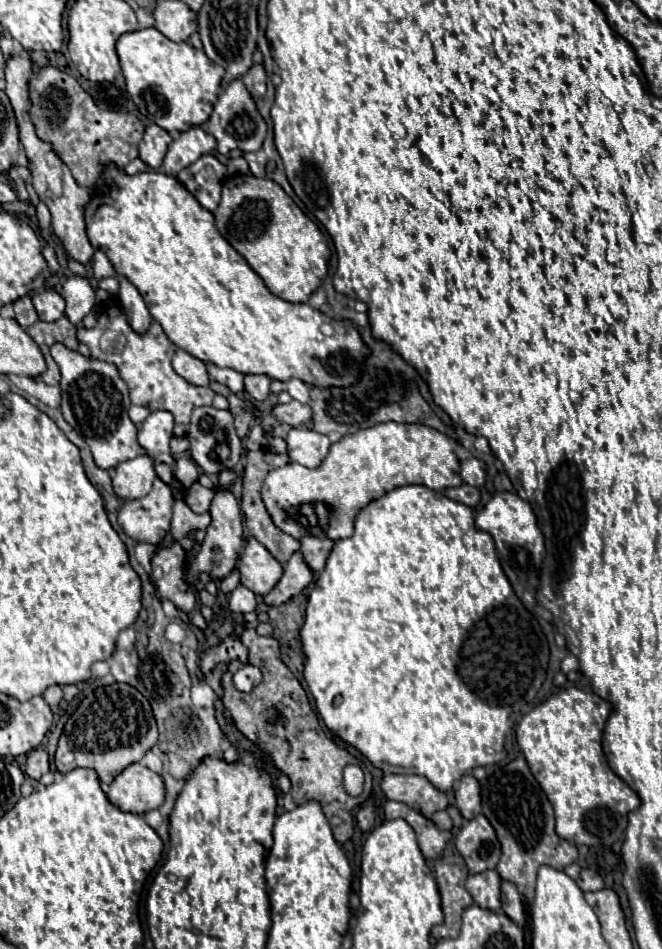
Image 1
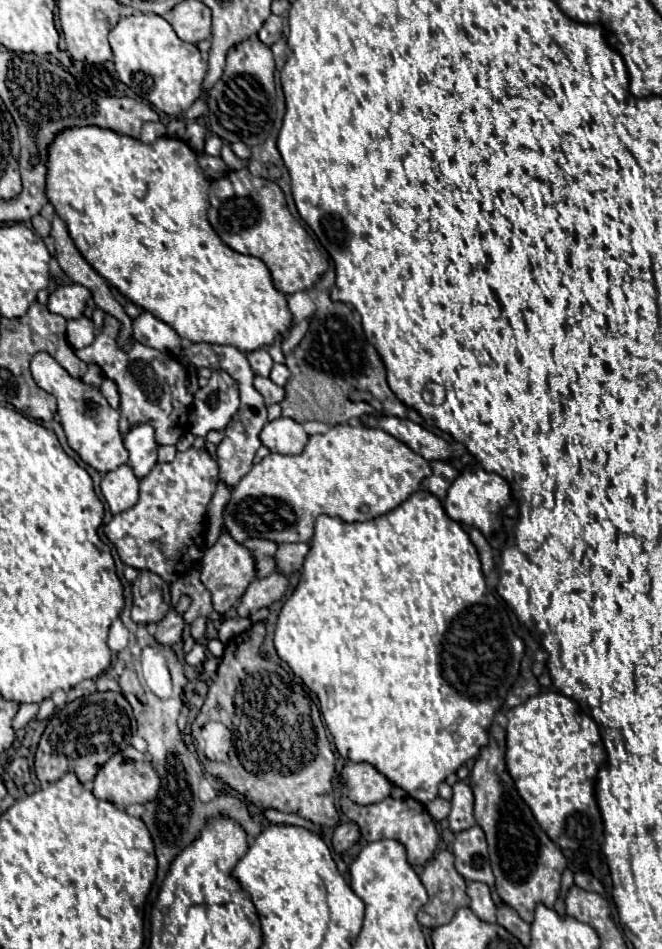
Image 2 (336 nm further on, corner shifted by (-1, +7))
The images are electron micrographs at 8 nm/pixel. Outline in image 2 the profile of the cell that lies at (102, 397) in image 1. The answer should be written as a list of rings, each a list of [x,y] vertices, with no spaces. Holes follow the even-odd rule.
[[[49,353],[33,355],[31,373],[37,387],[49,391],[57,399],[57,413],[61,417],[67,443],[81,457],[83,463],[91,465],[101,473],[115,471],[119,465],[127,463],[129,453],[123,447],[123,439],[119,433],[119,411],[109,407],[109,403],[105,401],[105,397],[97,387],[73,379]]]

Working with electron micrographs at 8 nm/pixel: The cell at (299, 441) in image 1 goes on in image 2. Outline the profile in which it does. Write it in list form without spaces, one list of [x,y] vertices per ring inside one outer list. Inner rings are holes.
[[[279,417],[279,419],[265,423],[265,427],[259,433],[259,439],[271,453],[299,455],[307,443],[309,435],[293,419]]]

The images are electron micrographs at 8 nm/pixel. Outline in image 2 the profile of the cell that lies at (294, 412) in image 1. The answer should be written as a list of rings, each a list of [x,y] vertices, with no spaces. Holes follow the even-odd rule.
[[[257,375],[255,377],[255,389],[263,395],[263,399],[265,399],[265,405],[273,405],[273,403],[281,403],[283,401],[283,397],[285,397],[285,393],[283,393],[283,387],[279,387],[279,385],[275,385],[269,377],[261,377],[261,375]]]

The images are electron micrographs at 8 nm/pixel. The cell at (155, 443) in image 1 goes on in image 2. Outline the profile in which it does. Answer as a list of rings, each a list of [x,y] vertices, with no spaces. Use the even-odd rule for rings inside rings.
[[[137,425],[125,437],[123,445],[129,451],[129,465],[137,479],[143,479],[157,463],[157,443],[151,425]]]

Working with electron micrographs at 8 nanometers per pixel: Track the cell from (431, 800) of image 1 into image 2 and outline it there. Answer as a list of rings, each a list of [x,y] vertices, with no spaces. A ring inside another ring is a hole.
[[[347,763],[341,769],[341,779],[345,785],[345,795],[359,805],[383,801],[393,789],[393,785],[369,763]]]

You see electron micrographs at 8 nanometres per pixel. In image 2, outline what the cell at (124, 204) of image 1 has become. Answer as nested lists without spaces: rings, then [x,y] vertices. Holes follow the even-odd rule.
[[[69,127],[67,131],[59,131],[55,135],[55,143],[51,143],[51,151],[47,155],[47,199],[53,205],[55,213],[65,221],[69,235],[75,243],[75,247],[81,251],[81,255],[87,259],[95,271],[111,283],[111,287],[119,289],[121,295],[125,295],[131,303],[137,307],[151,311],[157,319],[163,319],[167,325],[171,325],[183,339],[191,343],[219,343],[219,345],[233,345],[239,351],[255,351],[259,347],[269,347],[275,341],[277,333],[287,331],[291,325],[291,313],[287,309],[287,301],[283,293],[279,293],[273,287],[271,273],[267,265],[253,257],[253,255],[241,255],[221,243],[219,235],[213,231],[213,227],[207,221],[207,209],[209,209],[209,181],[205,179],[199,163],[197,163],[197,153],[181,139],[175,137],[159,137],[155,143],[145,145],[139,139],[131,139],[127,135],[119,135],[115,131],[107,131],[103,127]]]

